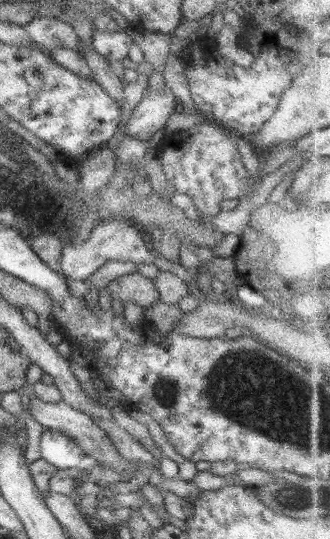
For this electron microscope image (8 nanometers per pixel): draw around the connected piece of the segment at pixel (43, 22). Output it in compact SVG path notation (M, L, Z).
M34 17L22 27L38 48L47 53L55 48L76 49L79 44L79 38L74 33L72 26L62 18Z

